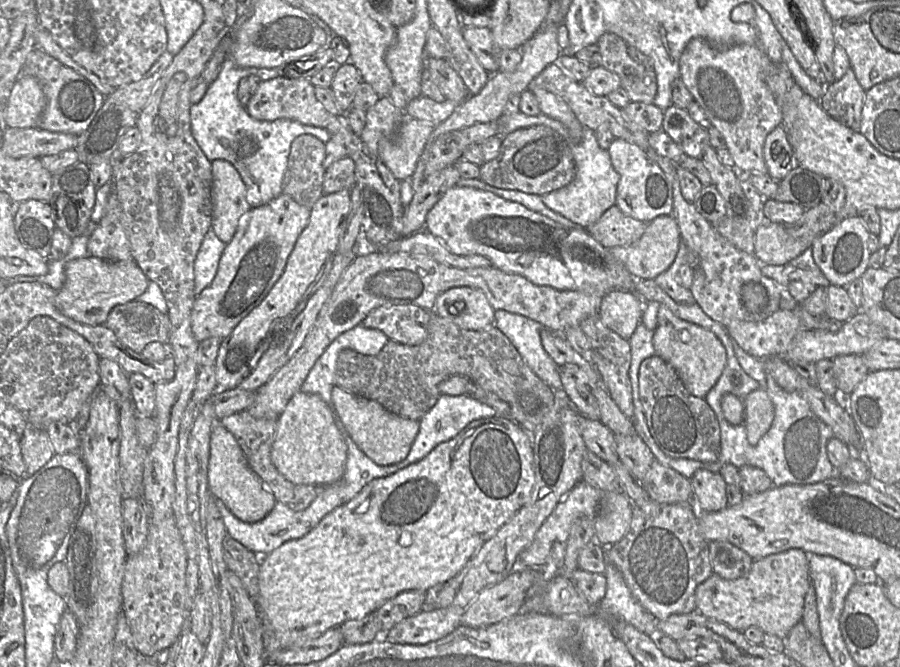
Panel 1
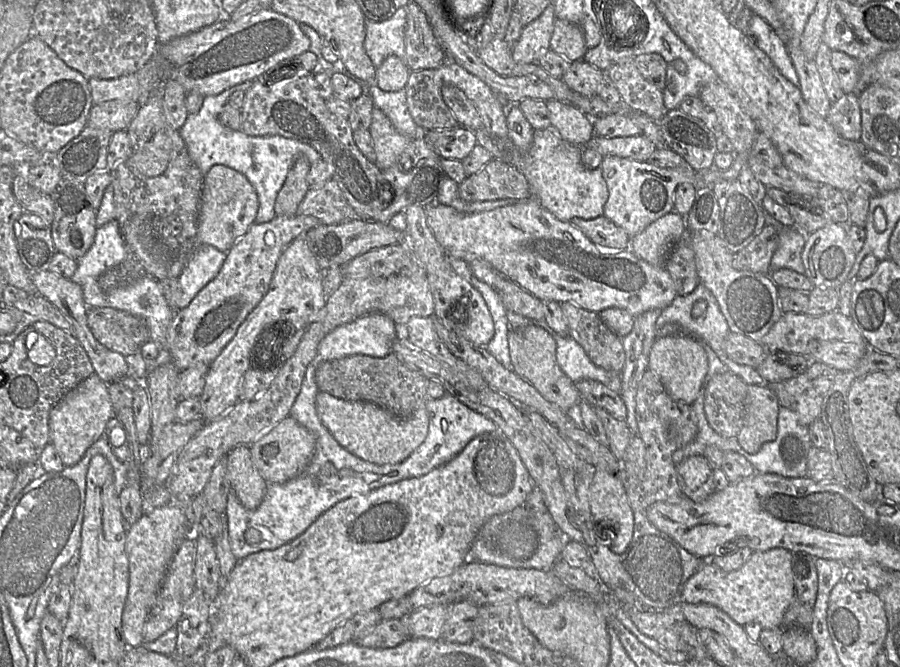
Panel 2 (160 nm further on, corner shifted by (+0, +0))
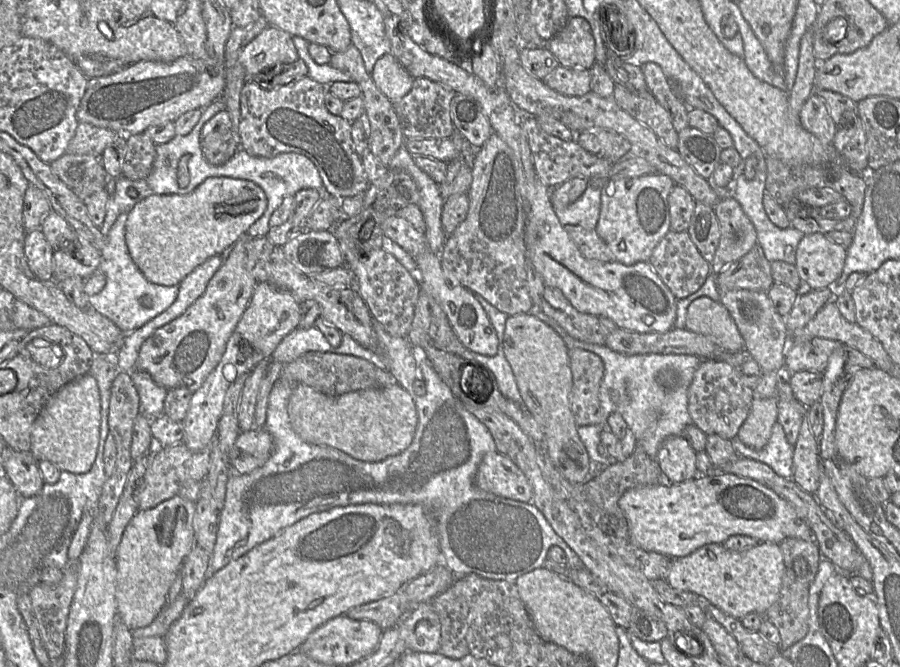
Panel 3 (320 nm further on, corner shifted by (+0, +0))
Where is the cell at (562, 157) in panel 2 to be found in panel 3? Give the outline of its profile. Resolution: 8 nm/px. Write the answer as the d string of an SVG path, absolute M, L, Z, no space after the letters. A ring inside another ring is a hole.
M590 182L576 201L567 205L555 204L560 223L596 228L601 211L601 187L599 182Z

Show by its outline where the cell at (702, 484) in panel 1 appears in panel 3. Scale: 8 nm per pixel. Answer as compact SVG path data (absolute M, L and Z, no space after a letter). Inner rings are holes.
M670 436L660 445L656 460L663 479L679 483L698 476L696 451L683 436Z

